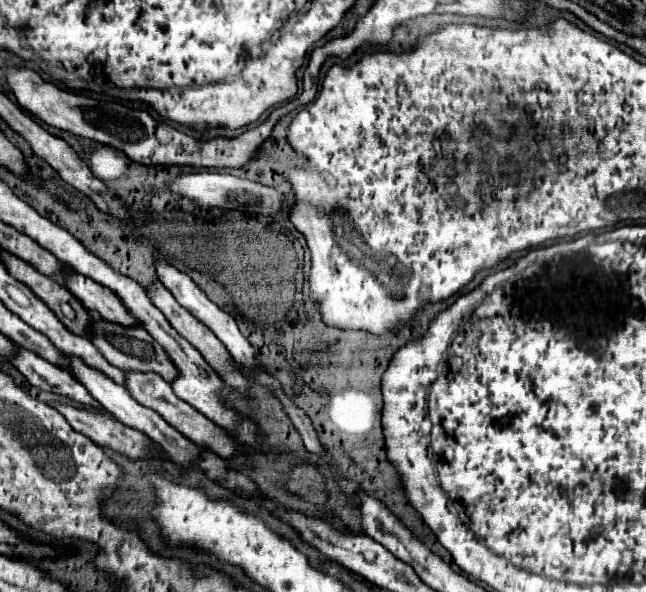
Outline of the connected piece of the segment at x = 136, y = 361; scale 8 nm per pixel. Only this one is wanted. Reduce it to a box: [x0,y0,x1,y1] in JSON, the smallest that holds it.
[91,317,175,383]

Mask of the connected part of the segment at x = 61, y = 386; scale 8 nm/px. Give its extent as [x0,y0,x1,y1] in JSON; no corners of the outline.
[11,347,105,413]

